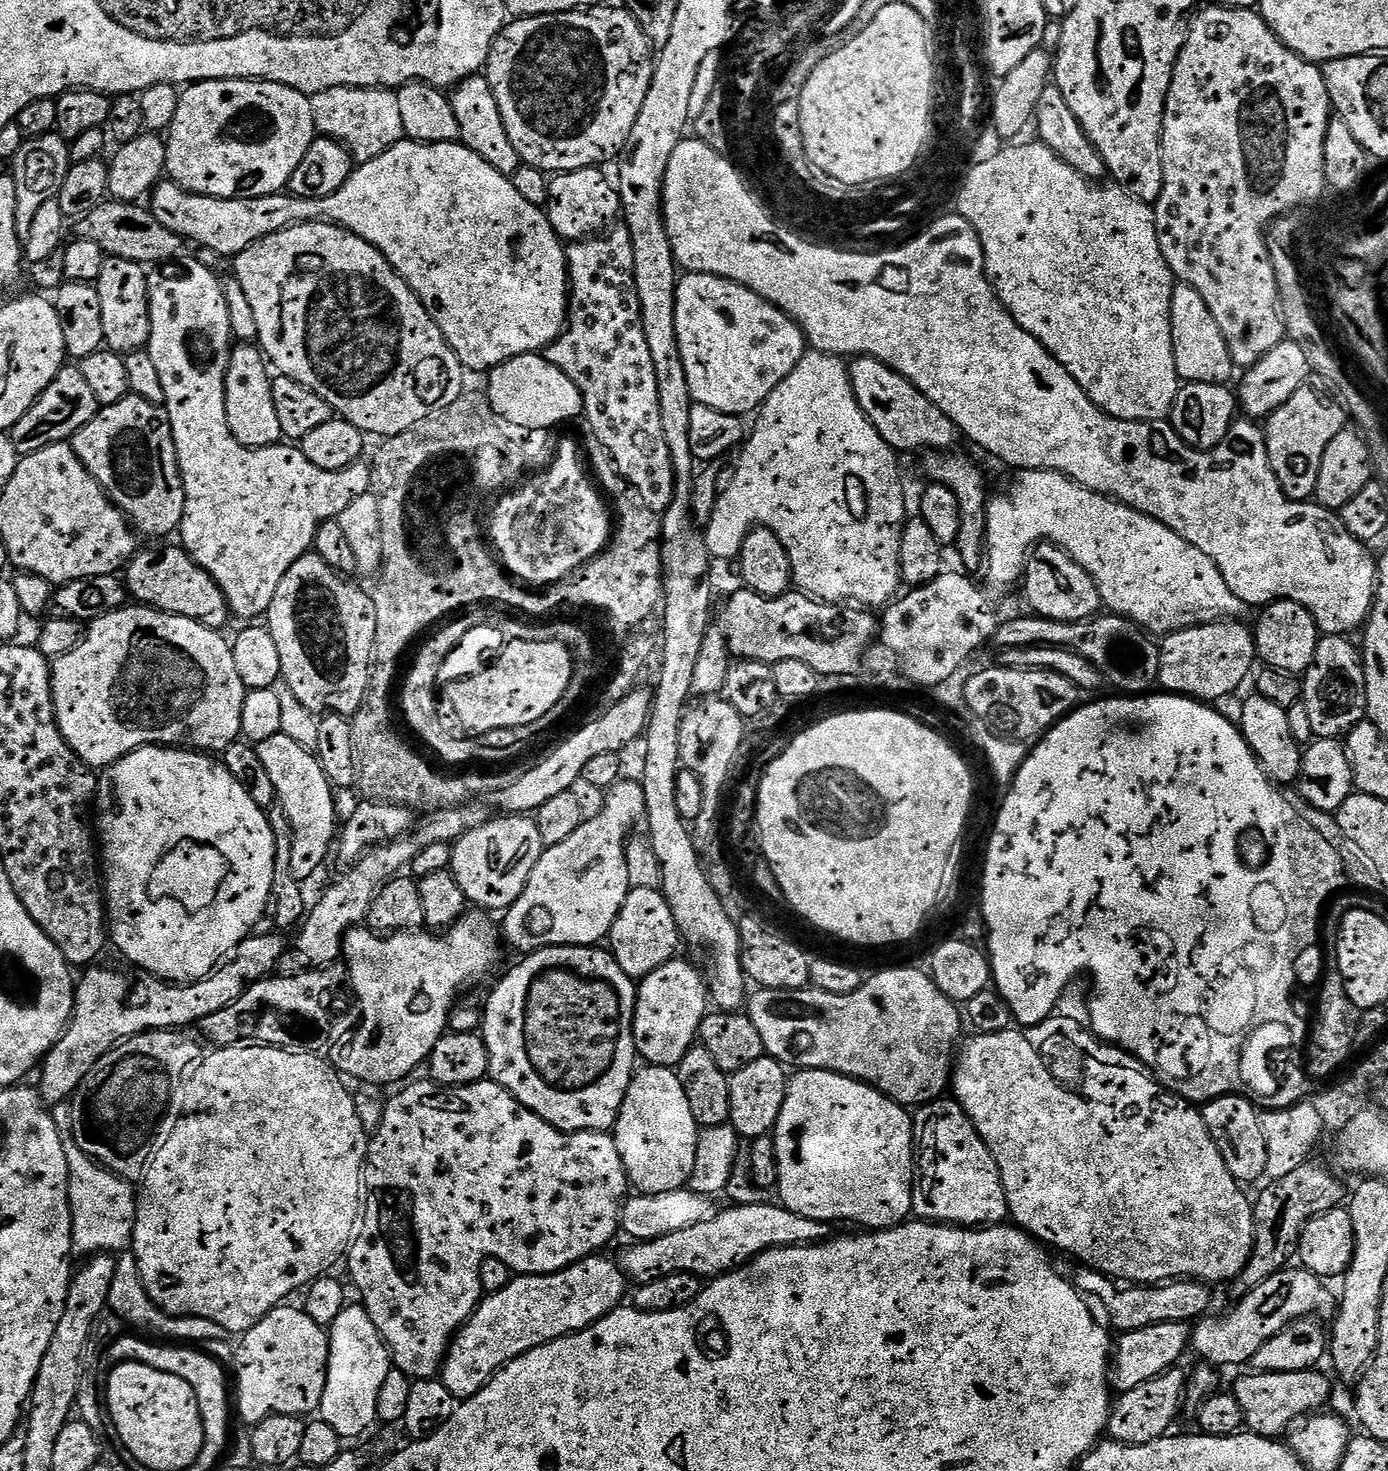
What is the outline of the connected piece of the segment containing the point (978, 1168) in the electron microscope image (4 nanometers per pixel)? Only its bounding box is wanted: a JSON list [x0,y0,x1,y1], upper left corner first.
[912,1098,1009,1228]

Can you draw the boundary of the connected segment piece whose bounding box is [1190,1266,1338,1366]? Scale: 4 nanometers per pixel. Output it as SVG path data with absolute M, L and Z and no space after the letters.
M1292 1266L1283 1272L1274 1274L1266 1282L1259 1284L1254 1291L1242 1297L1225 1316L1203 1317L1192 1328L1190 1341L1191 1351L1200 1355L1201 1361L1212 1366L1220 1364L1247 1365L1262 1350L1262 1346L1274 1334L1278 1334L1292 1320L1303 1320L1308 1317L1331 1317L1337 1311L1338 1300L1327 1288L1325 1281L1313 1272L1308 1272L1303 1266Z

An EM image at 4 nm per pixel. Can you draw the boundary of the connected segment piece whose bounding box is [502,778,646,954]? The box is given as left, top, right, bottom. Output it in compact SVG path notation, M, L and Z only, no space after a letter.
M622 778L607 789L597 816L589 815L566 842L545 848L526 890L503 913L502 936L519 954L558 946L596 946L607 937L629 894L626 850L636 823L645 819L646 794L639 779Z

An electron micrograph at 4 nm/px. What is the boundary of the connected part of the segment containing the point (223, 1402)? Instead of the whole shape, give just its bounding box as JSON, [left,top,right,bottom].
[108,1334,233,1408]

